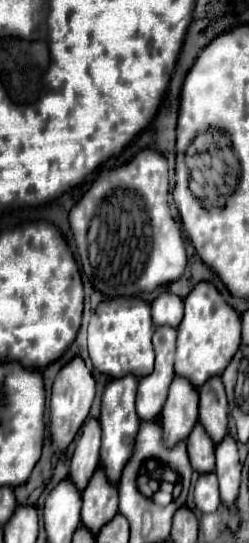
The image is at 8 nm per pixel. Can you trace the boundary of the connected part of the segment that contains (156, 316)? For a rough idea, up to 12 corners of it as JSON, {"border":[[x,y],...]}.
{"border":[[165,292],[151,302],[155,326],[179,326],[183,300]]}

